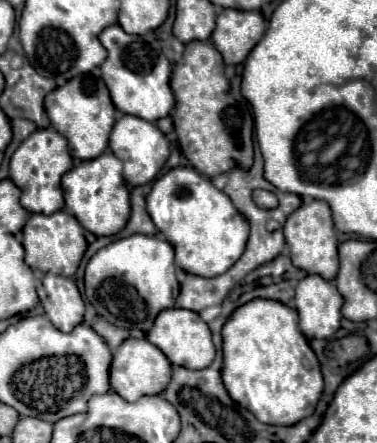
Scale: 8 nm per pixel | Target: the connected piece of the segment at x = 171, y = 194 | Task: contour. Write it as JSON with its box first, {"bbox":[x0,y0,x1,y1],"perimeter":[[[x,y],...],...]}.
{"bbox":[146,167,248,277],"perimeter":[[[176,167],[162,175],[154,183],[146,203],[156,229],[176,247],[176,265],[186,273],[218,277],[226,273],[246,249],[248,221],[230,203],[230,197],[212,185],[210,177],[192,167]]]}

